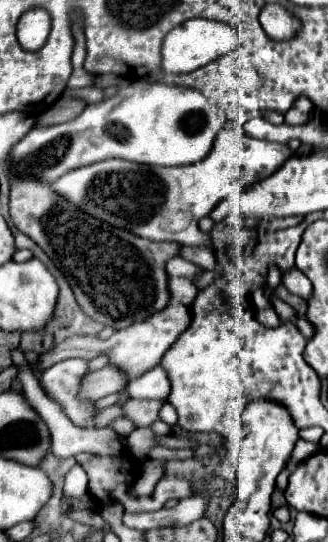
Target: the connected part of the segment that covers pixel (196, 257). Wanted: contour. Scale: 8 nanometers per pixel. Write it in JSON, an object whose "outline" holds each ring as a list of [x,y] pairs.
{"outline":[[[185,246],[185,252],[181,252],[181,256],[191,260],[193,264],[197,264],[203,270],[217,270],[219,268],[213,252],[207,250],[207,248],[189,248],[189,246]]]}

